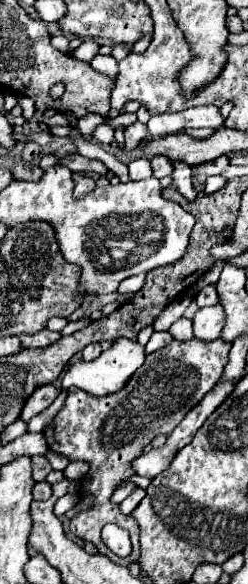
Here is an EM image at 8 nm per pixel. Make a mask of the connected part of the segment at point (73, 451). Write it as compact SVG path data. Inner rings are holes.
M217 338L217 340L211 340L211 342L203 342L203 340L187 340L187 342L179 342L179 340L173 340L171 344L167 344L165 348L159 348L157 352L153 354L147 354L145 358L145 364L129 378L127 386L115 394L107 394L103 398L95 398L75 386L71 386L69 390L69 396L65 400L65 406L59 410L59 414L55 416L55 420L51 422L51 426L47 426L47 430L43 430L45 434L45 440L49 444L49 448L53 452L59 452L63 456L67 456L69 460L85 460L91 464L91 484L87 486L81 486L81 494L93 494L95 496L95 506L83 514L77 514L73 520L71 520L71 532L75 536L79 536L81 540L89 540L93 542L101 554L109 556L115 564L119 566L129 566L131 562L135 562L139 558L139 526L137 522L131 518L131 516L123 516L121 510L117 508L117 504L111 504L109 498L115 490L115 486L129 478L133 474L131 470L131 460L135 460L141 450L159 434L171 434L171 430L185 418L185 414L197 406L197 402L215 386L215 382L219 380L225 364L229 362L229 350L231 350L231 344L227 344L225 340ZM107 522L115 522L117 526L125 528L129 534L131 534L131 544L133 544L133 552L125 558L113 554L101 540L101 528L107 524Z

